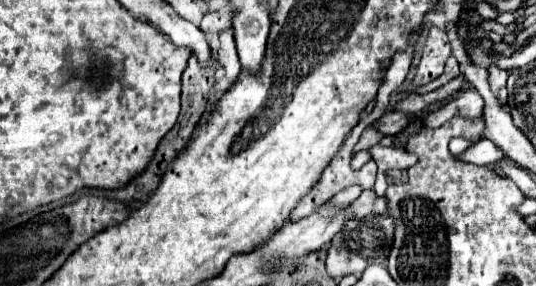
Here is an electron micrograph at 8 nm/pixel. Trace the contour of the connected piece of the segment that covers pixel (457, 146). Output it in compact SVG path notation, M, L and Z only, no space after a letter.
M456 137L450 141L449 150L454 156L458 156L473 144L472 141L463 139L463 137Z

